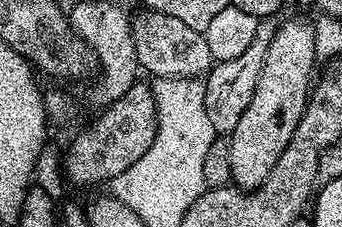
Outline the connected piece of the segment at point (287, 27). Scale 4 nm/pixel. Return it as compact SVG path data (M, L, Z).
M295 18L276 29L263 61L253 100L249 100L249 108L241 112L237 128L233 128L229 135L229 153L233 164L231 182L240 190L256 190L261 184L265 184L281 152L285 152L289 140L293 140L293 132L307 107L309 91L313 86L313 75L316 73L314 30L314 25L310 21L307 23L303 18Z

